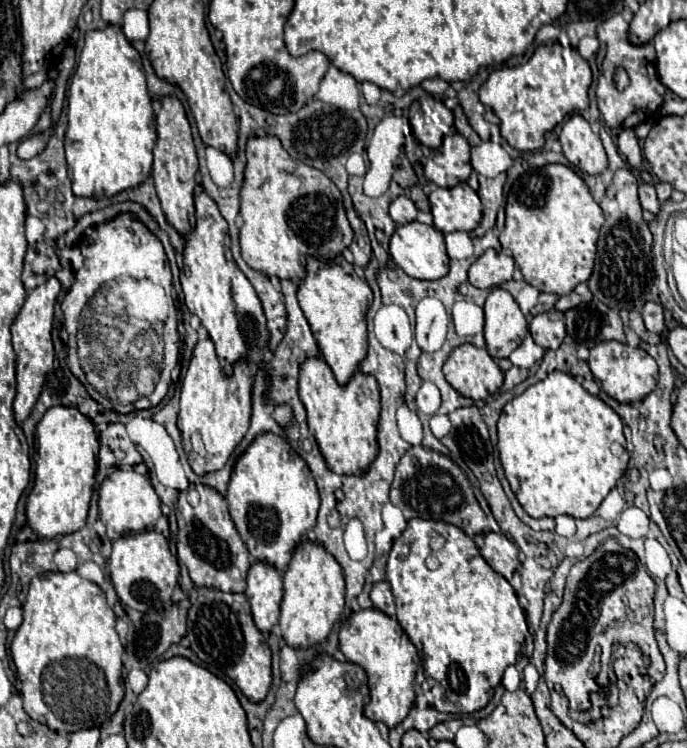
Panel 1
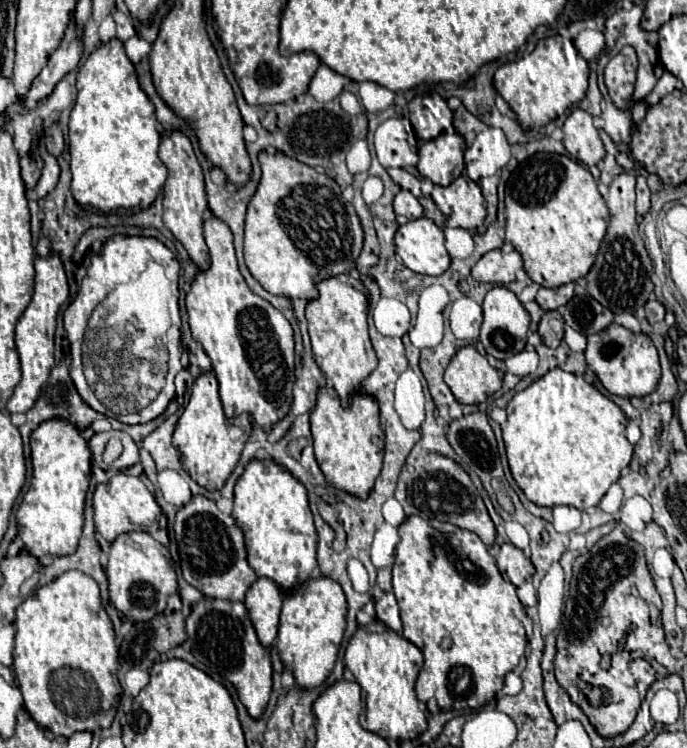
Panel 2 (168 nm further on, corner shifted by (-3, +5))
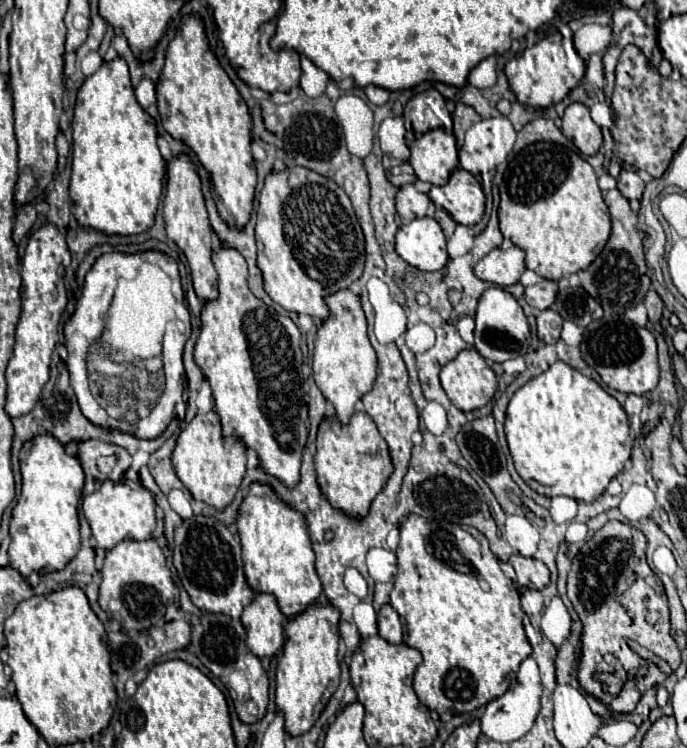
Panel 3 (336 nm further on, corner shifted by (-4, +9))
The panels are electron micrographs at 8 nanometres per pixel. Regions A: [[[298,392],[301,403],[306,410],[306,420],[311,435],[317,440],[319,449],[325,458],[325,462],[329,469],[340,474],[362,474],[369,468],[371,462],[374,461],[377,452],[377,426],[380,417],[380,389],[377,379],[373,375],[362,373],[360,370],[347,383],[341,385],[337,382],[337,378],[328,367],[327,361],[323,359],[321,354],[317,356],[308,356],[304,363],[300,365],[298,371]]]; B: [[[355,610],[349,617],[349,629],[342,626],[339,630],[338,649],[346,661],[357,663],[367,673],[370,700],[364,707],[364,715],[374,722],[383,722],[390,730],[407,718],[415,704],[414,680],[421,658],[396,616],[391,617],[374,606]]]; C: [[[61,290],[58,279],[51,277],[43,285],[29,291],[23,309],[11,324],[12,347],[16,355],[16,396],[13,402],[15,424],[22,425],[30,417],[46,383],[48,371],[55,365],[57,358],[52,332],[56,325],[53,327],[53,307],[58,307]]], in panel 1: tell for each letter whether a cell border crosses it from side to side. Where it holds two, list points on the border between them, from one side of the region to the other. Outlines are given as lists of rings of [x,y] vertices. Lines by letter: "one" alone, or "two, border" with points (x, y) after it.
A: one
B: one
C: one

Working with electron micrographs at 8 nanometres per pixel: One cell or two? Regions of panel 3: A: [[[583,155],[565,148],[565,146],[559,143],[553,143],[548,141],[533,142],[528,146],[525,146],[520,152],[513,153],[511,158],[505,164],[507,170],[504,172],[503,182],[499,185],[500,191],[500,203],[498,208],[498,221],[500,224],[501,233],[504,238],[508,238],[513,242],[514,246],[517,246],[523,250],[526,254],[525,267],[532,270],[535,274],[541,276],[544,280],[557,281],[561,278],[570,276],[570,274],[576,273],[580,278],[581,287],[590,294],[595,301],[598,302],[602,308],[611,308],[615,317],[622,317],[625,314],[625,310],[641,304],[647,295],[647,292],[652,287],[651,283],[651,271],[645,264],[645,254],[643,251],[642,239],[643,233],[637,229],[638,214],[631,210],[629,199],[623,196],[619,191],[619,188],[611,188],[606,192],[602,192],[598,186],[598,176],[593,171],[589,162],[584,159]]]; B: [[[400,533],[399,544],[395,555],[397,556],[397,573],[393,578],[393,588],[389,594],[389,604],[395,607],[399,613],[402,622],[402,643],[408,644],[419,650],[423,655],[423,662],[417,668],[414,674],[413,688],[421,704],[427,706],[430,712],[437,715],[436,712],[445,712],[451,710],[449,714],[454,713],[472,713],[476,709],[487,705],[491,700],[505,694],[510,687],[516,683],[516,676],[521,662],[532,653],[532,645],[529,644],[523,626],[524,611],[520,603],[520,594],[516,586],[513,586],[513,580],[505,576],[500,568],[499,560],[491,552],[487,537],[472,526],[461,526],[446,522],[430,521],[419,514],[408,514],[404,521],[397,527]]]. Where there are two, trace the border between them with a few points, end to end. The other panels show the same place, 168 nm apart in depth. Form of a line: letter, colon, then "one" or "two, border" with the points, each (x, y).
A: two, border (603, 192), (602, 197), (611, 224), (610, 233), (590, 264), (575, 272)
B: one

